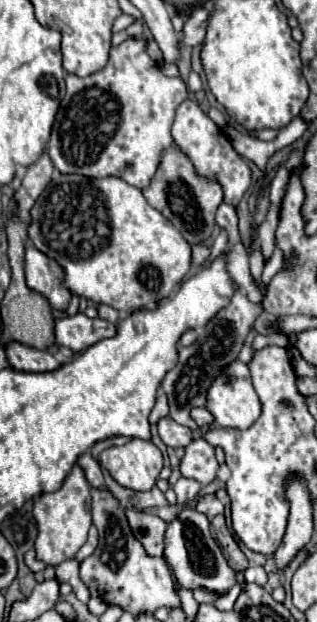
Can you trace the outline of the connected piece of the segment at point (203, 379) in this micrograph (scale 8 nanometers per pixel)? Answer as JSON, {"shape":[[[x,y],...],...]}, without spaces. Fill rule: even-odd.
{"shape":[[[236,291],[236,295],[232,297],[230,305],[224,307],[222,311],[218,311],[208,325],[204,327],[204,331],[200,331],[198,337],[198,345],[190,345],[190,347],[180,347],[178,349],[178,363],[172,371],[166,373],[164,381],[162,381],[162,389],[168,397],[168,407],[170,407],[170,417],[180,423],[180,425],[188,425],[194,429],[194,421],[190,419],[190,411],[194,407],[204,407],[206,405],[206,391],[210,389],[214,377],[218,377],[222,373],[222,369],[226,369],[232,361],[238,359],[238,353],[244,345],[244,339],[252,327],[252,323],[256,321],[256,317],[260,315],[260,305],[254,305],[248,301],[248,297],[242,291]]]}

